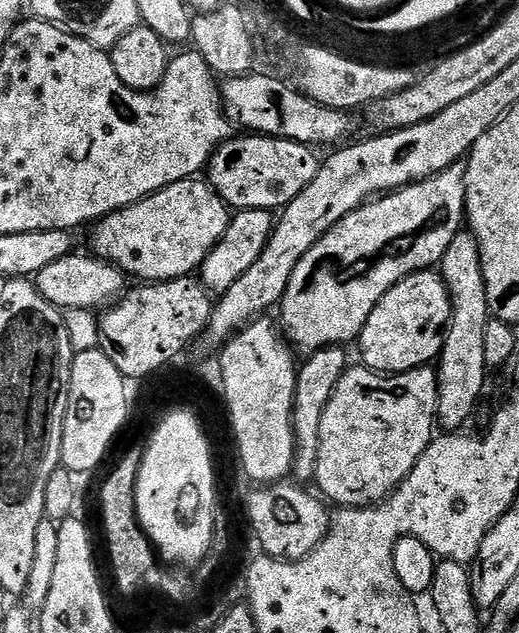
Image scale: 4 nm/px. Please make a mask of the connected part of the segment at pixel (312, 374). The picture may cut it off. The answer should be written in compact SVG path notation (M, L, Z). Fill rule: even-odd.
M343 346L324 347L321 351L313 351L308 359L299 364L296 373L296 396L292 406L292 424L296 434L296 452L292 462L292 475L297 480L315 480L318 465L318 445L320 444L320 430L322 429L322 413L326 413L326 405L350 366L350 360Z

